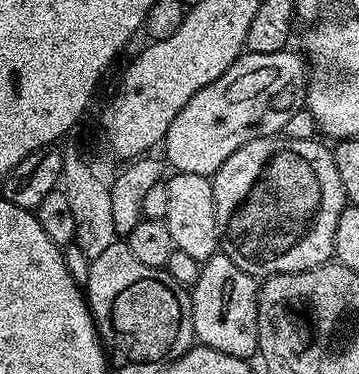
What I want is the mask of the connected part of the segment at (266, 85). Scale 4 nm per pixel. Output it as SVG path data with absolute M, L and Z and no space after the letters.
M286 48L266 54L242 53L241 57L233 61L231 68L227 68L223 76L219 76L219 80L195 92L195 96L191 96L191 100L183 104L179 116L171 120L171 128L167 128L163 143L164 161L168 165L170 162L174 166L172 169L178 174L194 174L209 178L216 174L223 160L227 160L231 152L243 148L243 144L256 138L272 138L280 135L285 129L287 120L291 120L294 110L298 109L299 99L307 86L306 63L300 53L292 54L291 51L292 49Z

